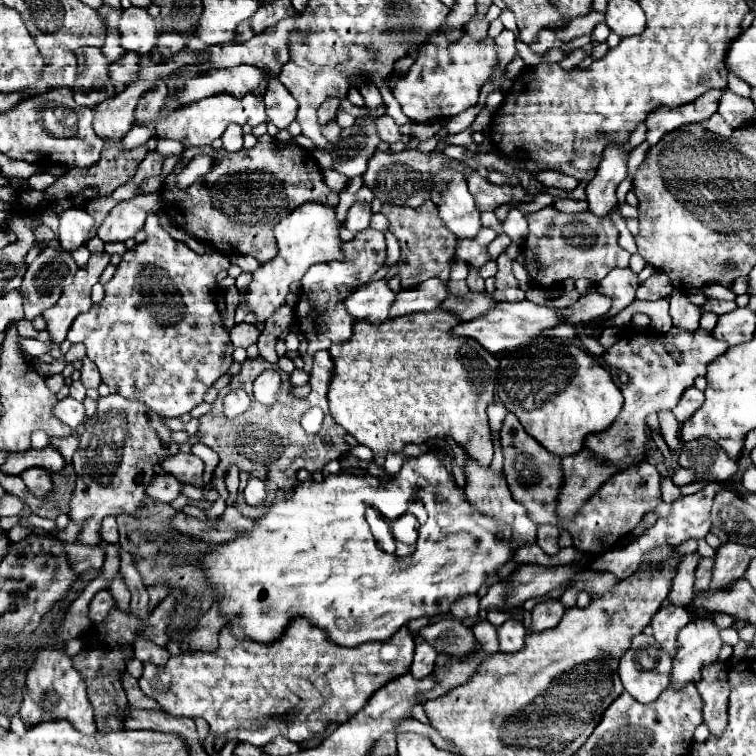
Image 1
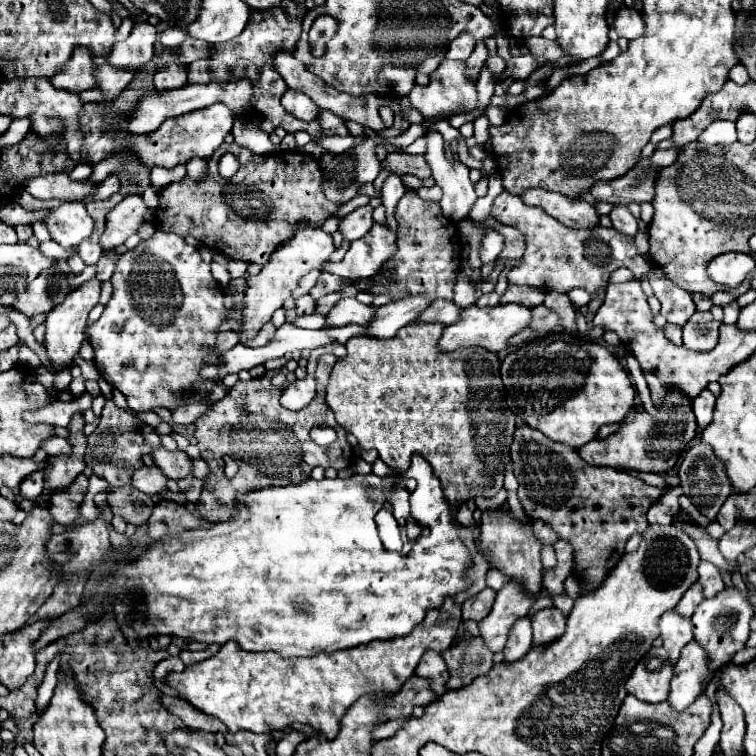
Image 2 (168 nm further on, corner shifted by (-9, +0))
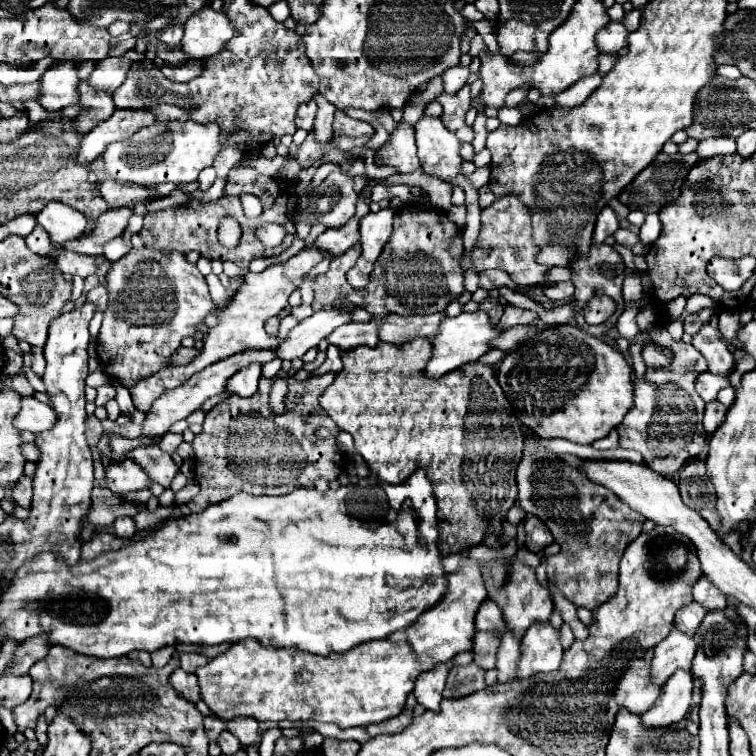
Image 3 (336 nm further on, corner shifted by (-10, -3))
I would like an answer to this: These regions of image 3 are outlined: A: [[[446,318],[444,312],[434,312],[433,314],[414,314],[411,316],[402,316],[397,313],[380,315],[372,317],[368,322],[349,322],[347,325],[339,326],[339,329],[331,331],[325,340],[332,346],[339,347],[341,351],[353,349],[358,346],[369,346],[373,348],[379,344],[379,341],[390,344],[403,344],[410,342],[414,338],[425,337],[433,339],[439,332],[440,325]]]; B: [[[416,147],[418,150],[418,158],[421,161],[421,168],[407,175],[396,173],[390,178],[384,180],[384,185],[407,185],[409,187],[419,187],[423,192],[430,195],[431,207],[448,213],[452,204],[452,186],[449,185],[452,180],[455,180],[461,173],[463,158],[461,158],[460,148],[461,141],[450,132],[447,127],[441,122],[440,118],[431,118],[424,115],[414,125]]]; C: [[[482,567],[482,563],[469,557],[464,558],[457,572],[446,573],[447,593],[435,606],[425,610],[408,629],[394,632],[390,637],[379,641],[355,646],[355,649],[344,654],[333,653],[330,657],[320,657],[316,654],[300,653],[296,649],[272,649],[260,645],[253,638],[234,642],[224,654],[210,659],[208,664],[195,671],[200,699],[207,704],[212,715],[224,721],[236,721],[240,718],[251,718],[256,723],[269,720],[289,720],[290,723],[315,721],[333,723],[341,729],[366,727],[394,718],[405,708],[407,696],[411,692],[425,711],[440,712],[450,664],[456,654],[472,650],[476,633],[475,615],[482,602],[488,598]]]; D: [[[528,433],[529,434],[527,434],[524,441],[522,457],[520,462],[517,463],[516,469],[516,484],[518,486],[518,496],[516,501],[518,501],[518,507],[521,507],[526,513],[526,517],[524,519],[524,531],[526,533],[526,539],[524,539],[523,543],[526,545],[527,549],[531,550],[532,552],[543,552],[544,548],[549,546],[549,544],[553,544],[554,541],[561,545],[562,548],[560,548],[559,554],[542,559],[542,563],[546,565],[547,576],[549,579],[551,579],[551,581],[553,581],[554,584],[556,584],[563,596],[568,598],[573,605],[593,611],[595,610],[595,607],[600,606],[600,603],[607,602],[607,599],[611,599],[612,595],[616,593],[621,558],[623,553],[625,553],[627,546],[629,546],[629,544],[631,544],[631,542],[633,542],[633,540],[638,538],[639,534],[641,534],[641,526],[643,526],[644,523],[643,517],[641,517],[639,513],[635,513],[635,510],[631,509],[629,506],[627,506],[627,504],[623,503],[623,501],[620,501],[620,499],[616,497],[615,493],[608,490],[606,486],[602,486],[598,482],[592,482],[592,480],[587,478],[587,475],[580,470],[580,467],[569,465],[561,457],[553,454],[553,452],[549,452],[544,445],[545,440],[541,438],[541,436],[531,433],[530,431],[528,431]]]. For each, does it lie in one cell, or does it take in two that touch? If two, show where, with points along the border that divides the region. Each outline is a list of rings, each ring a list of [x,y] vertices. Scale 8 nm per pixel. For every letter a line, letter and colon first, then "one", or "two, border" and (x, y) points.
A: two, border (386, 315), (378, 328), (380, 340)
B: two, border (420, 169), (425, 174), (436, 176), (447, 183)
C: two, border (449, 664), (447, 662), (439, 662), (431, 669), (422, 671), (417, 676), (412, 691)
D: two, border (526, 515), (528, 513), (534, 515), (547, 528), (554, 540)

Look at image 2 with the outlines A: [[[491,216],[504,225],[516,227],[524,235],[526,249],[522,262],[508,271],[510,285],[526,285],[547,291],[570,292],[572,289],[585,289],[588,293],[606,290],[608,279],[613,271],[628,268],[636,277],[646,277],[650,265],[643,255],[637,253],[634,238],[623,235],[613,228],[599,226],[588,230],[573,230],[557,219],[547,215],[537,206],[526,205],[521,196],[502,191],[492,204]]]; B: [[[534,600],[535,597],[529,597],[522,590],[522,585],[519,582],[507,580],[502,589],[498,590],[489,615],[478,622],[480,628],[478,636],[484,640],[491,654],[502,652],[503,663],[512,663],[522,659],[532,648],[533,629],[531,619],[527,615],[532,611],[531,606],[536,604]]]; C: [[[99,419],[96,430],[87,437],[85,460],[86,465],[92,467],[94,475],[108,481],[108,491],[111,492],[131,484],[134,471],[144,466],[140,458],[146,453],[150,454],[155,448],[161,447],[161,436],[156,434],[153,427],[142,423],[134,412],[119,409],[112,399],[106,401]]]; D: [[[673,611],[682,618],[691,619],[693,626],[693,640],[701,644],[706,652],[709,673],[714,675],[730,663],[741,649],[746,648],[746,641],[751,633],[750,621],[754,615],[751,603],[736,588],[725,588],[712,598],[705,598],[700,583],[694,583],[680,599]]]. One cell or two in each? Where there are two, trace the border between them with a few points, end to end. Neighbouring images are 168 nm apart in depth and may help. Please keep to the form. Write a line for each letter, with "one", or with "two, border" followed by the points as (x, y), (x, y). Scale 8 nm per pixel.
A: one
B: two, border (526, 616), (524, 615), (519, 618), (509, 628), (501, 651)
C: one
D: two, border (705, 598), (697, 605), (691, 618)

